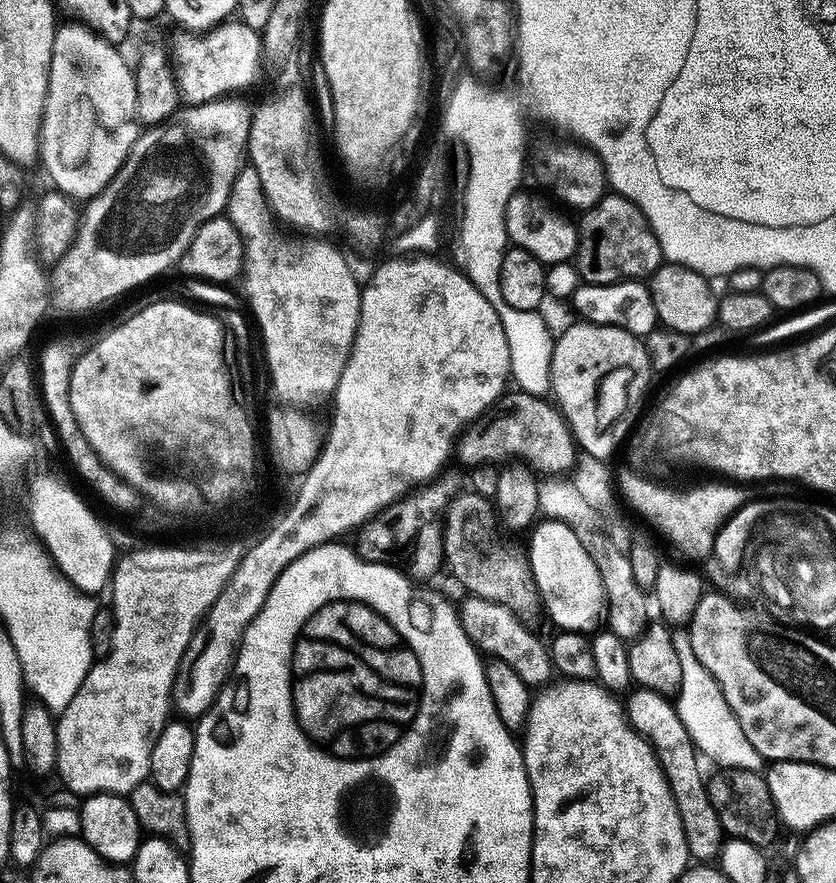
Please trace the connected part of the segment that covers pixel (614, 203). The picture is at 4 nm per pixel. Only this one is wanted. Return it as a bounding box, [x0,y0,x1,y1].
[574,194,660,284]

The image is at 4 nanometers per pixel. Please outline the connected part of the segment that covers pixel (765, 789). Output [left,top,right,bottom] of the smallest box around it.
[707,768,782,846]

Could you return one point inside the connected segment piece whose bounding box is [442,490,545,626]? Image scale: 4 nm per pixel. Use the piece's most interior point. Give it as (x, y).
(482, 561)

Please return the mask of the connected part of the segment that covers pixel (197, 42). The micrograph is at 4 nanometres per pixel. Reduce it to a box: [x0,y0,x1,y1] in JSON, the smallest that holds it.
[170,22,262,106]

